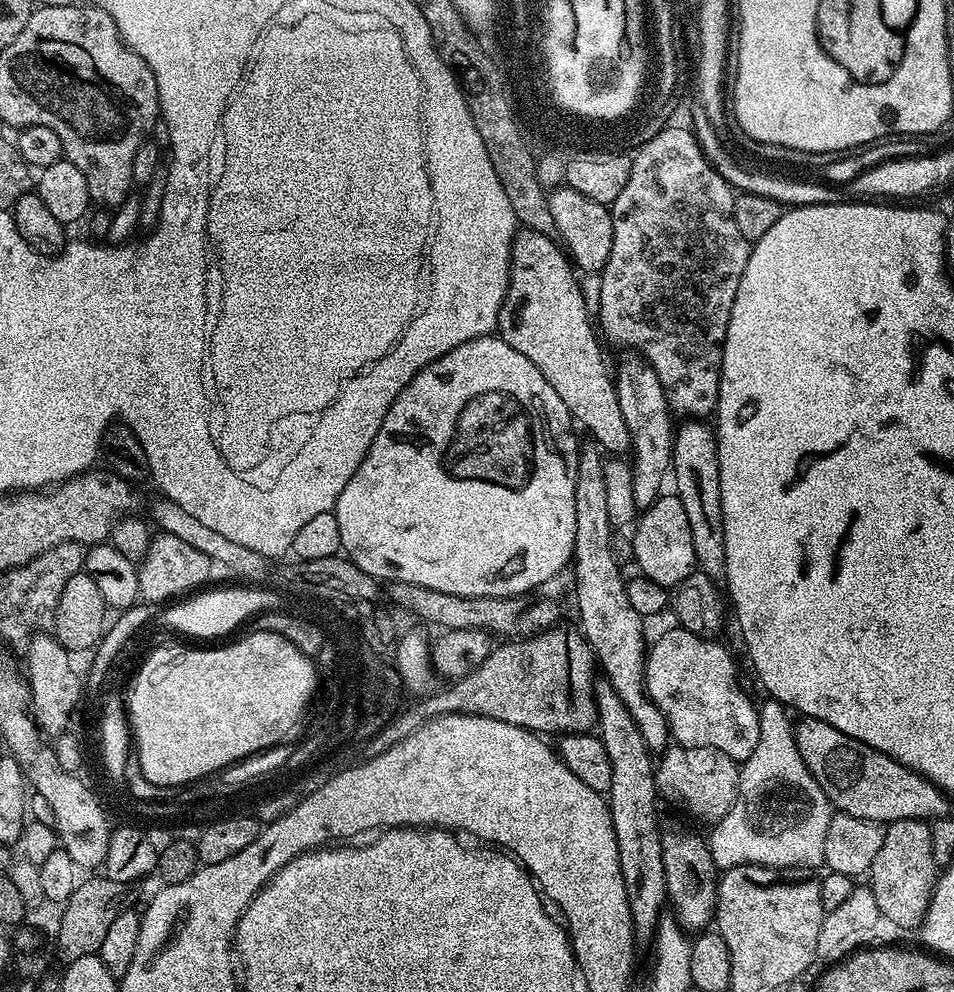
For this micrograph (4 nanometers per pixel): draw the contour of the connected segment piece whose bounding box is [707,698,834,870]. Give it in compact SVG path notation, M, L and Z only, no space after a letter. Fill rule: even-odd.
M765 699L765 704L759 705L760 729L758 730L758 746L754 746L754 754L750 754L750 758L746 758L739 765L739 784L737 786L736 799L732 804L732 808L720 820L715 821L712 836L707 837L708 852L712 856L712 863L717 869L727 870L738 866L739 864L763 864L769 868L798 868L801 870L816 870L812 868L820 868L824 862L824 847L826 846L826 826L830 826L830 818L834 814L832 803L826 798L826 794L822 790L822 786L818 786L818 782L810 774L810 770L806 770L806 762L802 762L802 754L798 754L796 746L796 731L794 729L794 720L790 715L789 709L783 704L779 704L777 700Z

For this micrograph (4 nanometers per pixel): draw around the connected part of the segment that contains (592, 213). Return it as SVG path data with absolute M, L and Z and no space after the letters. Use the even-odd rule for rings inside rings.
M559 186L548 192L550 214L554 218L556 236L567 257L581 273L599 274L606 266L606 258L610 258L610 246L614 246L614 230L612 214L607 204L594 202L594 198L586 198L578 194L578 190L567 186Z

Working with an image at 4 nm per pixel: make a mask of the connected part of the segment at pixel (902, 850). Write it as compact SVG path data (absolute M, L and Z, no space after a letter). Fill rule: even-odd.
M899 820L887 825L882 846L866 873L878 910L882 910L894 926L902 926L905 930L916 930L923 924L932 889L936 887L938 869L934 849L930 847L931 837L931 827L922 820Z

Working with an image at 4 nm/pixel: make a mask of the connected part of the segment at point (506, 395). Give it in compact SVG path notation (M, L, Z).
M496 334L462 342L462 346L442 354L442 358L421 370L408 383L406 390L394 398L390 410L386 410L386 418L366 458L362 458L362 466L354 470L354 478L346 482L346 490L338 494L334 511L338 518L338 534L342 534L341 549L377 582L414 582L414 586L430 586L430 590L459 596L523 597L535 593L532 592L535 588L554 579L567 564L569 567L574 556L574 486L578 478L580 450L572 428L574 421L566 410L566 402L558 398L554 386L542 378L542 370L538 370L530 358L518 354L514 346Z

